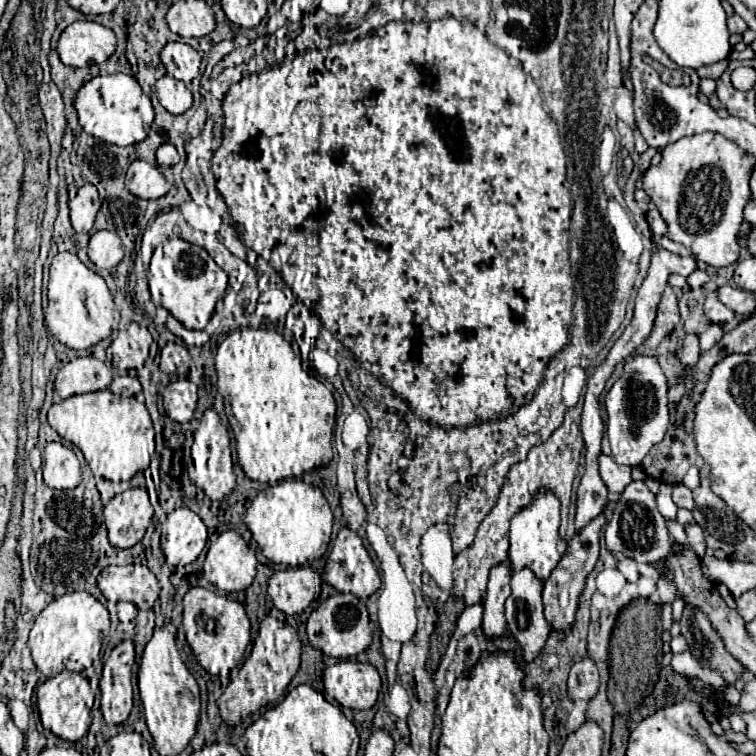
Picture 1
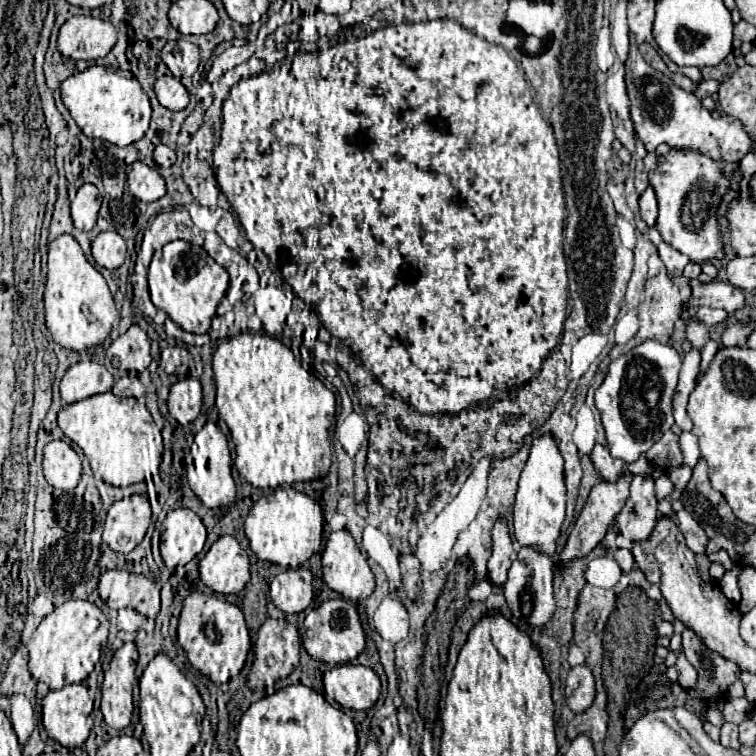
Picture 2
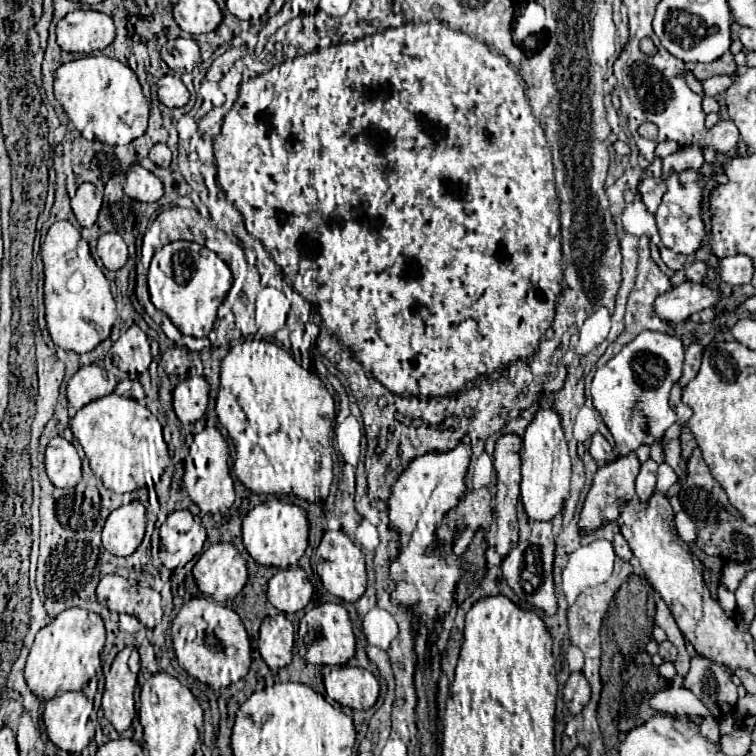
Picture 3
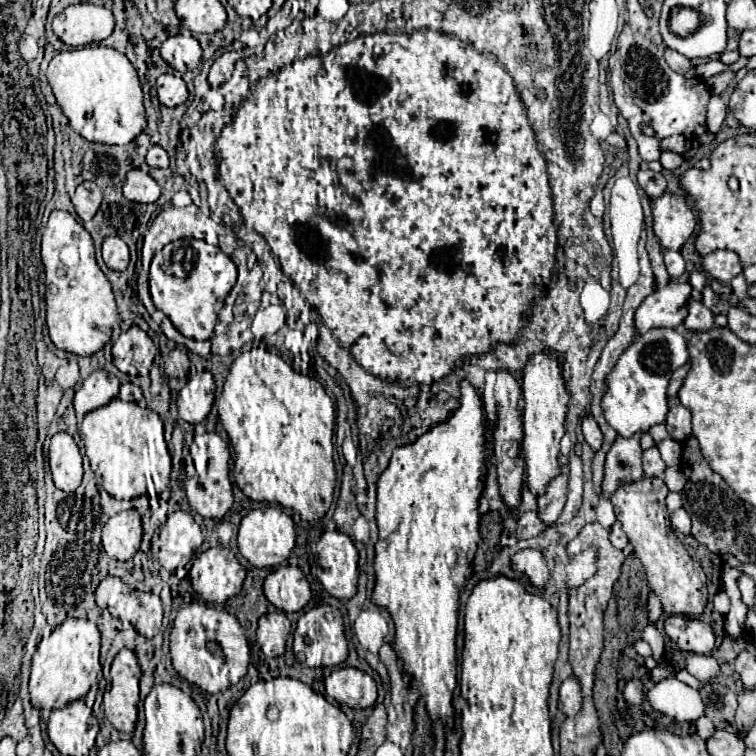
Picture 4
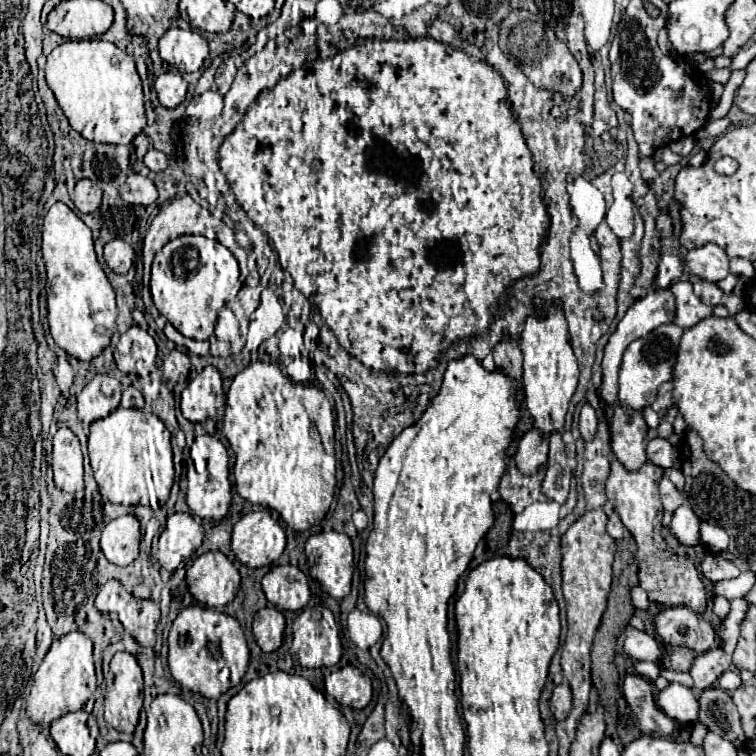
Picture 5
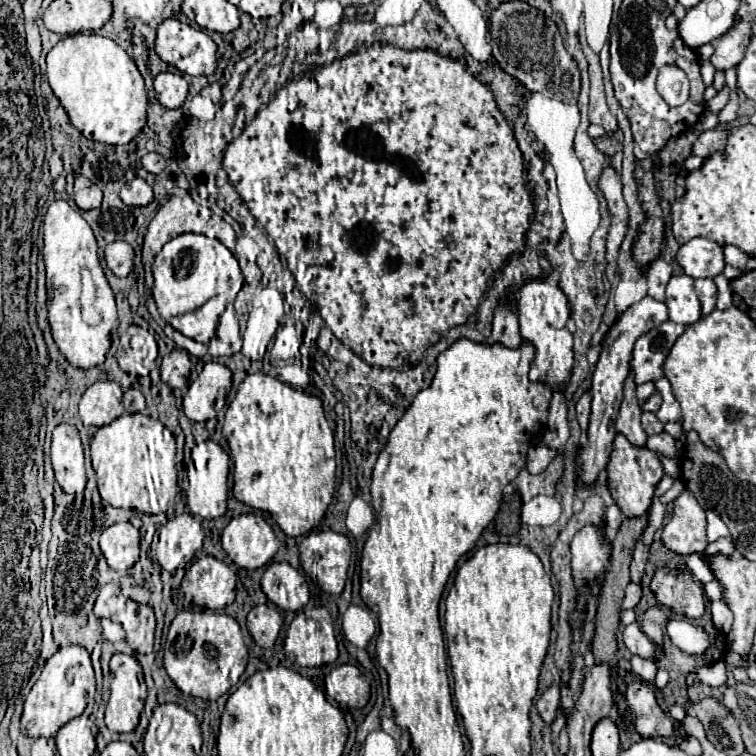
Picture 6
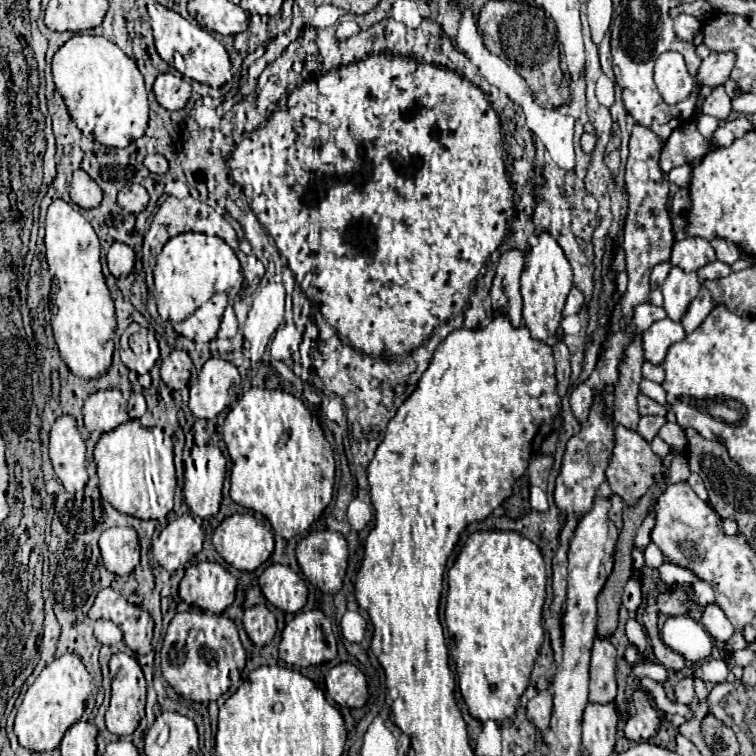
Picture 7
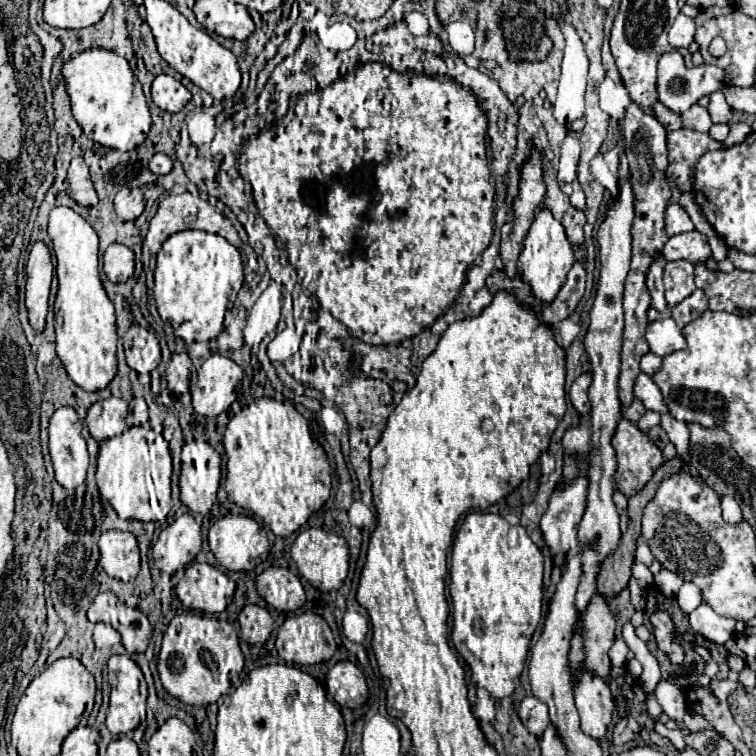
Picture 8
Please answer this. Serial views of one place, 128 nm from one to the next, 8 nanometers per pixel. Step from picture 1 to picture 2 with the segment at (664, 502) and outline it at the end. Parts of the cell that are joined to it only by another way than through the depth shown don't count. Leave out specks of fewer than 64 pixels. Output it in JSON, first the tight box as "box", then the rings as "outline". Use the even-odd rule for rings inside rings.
{"box":[656,476,674,502],"outline":[[[660,476],[658,480],[656,480],[656,498],[662,502],[664,498],[668,498],[670,494],[674,492],[674,486],[672,486],[672,482],[668,480],[668,476]]]}

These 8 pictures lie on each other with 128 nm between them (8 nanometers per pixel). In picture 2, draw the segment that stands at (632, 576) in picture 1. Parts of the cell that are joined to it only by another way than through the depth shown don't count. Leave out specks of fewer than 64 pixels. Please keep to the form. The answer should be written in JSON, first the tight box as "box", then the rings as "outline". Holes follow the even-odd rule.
{"box":[614,550,634,572],"outline":[[[616,550],[616,554],[614,554],[614,560],[618,562],[618,566],[622,568],[622,572],[630,572],[632,568],[634,568],[634,556],[632,556],[632,552],[630,550]]]}

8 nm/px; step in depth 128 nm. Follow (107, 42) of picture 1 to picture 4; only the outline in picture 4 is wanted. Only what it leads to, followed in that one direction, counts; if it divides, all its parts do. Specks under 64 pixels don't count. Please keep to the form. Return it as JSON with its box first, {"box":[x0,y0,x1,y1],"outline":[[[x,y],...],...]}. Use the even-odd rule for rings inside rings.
{"box":[52,2,114,48],"outline":[[[82,2],[60,12],[52,22],[52,30],[66,46],[78,48],[106,40],[114,30],[114,16],[104,6]]]}

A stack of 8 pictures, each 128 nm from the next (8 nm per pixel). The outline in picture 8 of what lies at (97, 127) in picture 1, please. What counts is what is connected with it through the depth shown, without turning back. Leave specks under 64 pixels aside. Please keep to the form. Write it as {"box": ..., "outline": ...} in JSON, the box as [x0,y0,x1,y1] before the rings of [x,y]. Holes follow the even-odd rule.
{"box":[62,46,152,152],"outline":[[[92,46],[62,64],[62,80],[66,84],[76,122],[94,142],[120,152],[128,152],[144,142],[152,124],[150,112],[142,94],[142,84],[126,58],[112,50]]]}

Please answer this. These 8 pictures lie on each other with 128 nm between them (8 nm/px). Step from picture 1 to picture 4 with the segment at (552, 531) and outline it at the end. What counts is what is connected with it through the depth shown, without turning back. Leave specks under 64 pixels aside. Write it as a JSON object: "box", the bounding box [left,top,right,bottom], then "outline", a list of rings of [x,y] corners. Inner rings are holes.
{"box":[522,354,568,496],"outline":[[[536,354],[530,356],[530,362],[524,368],[522,392],[526,400],[524,408],[524,440],[522,454],[526,462],[526,484],[534,496],[542,496],[548,484],[560,476],[560,440],[564,436],[564,416],[568,404],[568,390],[562,378],[562,370],[554,360],[554,354]]]}

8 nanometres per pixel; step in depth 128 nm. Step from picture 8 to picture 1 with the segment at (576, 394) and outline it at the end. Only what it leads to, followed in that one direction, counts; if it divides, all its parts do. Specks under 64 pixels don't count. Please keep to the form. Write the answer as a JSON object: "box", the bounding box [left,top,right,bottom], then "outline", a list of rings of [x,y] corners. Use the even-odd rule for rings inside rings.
{"box":[598,454,632,496],"outline":[[[604,454],[598,458],[598,462],[600,462],[600,476],[602,476],[608,492],[612,496],[622,494],[624,488],[632,482],[630,466],[620,466],[610,456],[604,456]]]}

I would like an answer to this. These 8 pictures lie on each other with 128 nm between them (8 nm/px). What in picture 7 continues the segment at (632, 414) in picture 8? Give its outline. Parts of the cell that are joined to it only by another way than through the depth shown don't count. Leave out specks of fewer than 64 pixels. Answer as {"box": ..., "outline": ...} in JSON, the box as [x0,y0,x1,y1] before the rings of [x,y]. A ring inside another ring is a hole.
{"box":[638,394,666,416],"outline":[[[640,394],[640,396],[638,396],[638,410],[640,410],[640,414],[642,414],[642,416],[646,416],[646,414],[666,416],[666,408],[664,408],[664,406],[660,406],[658,402],[654,402],[652,398],[644,396],[644,394]]]}

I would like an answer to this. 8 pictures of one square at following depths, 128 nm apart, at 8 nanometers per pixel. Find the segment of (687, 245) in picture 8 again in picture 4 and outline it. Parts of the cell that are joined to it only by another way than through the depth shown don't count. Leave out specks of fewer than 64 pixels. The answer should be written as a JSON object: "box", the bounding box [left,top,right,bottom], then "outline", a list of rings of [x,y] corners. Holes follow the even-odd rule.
{"box":[702,250,744,284],"outline":[[[720,250],[704,256],[702,266],[710,276],[714,276],[724,284],[728,284],[732,278],[736,278],[744,270],[736,252],[730,252],[730,250]]]}

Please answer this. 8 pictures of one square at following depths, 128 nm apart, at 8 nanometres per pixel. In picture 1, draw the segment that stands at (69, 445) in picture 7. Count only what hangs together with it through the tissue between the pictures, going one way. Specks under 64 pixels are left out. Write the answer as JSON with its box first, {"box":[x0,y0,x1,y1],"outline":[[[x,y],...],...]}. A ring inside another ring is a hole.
{"box":[44,442,80,490],"outline":[[[50,442],[44,448],[44,482],[50,488],[56,490],[68,490],[68,488],[76,488],[80,484],[80,462],[76,458],[76,454],[60,444],[60,442]]]}

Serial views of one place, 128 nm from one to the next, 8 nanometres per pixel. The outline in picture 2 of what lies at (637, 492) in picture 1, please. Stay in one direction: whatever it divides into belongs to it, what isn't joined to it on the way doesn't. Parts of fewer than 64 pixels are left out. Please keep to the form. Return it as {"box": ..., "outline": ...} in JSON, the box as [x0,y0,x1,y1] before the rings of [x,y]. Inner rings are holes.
{"box":[616,476,658,542],"outline":[[[632,476],[630,496],[616,516],[616,534],[630,542],[646,542],[658,524],[658,500],[654,496],[654,482],[646,476]]]}

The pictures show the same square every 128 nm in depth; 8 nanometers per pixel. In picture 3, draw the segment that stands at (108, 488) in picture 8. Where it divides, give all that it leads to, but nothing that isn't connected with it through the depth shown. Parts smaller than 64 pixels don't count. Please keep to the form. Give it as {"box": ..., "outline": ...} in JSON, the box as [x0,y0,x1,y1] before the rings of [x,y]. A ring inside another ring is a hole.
{"box":[70,394,170,494],"outline":[[[108,394],[80,408],[70,420],[70,430],[84,448],[94,476],[118,494],[146,486],[146,476],[154,472],[154,482],[157,483],[170,460],[160,422],[144,402],[132,399],[125,395]]]}

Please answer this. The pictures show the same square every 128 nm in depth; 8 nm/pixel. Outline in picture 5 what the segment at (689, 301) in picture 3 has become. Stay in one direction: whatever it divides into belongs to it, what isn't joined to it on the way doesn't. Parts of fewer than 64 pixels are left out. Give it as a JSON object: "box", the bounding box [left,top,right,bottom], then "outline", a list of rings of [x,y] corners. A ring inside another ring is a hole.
{"box":[600,288,676,406],"outline":[[[664,288],[664,290],[654,290],[654,292],[648,292],[644,298],[638,298],[626,312],[626,316],[618,322],[618,328],[616,332],[610,336],[608,344],[606,344],[606,350],[604,350],[604,362],[602,362],[602,368],[604,368],[604,380],[602,380],[602,386],[600,386],[600,396],[610,404],[614,406],[614,400],[616,400],[616,384],[618,384],[618,370],[620,370],[620,364],[622,364],[622,356],[628,348],[630,342],[646,336],[648,332],[652,332],[654,328],[662,326],[662,324],[672,324],[676,318],[676,302],[674,302],[674,296],[670,292],[670,288]]]}

